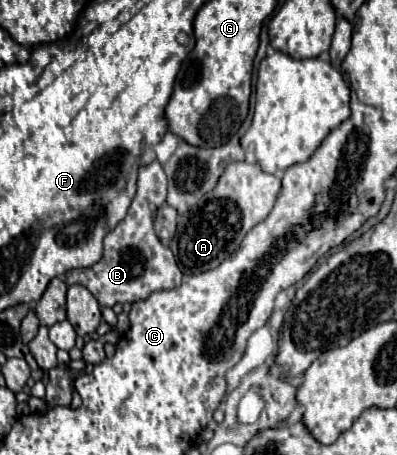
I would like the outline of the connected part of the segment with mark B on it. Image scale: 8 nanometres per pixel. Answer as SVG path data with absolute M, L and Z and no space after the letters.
M158 161L146 165L138 173L138 191L128 209L128 215L104 237L104 255L98 263L86 269L74 269L66 273L66 283L84 285L102 307L114 307L116 303L136 303L148 299L150 293L162 289L174 289L180 285L180 269L172 251L164 247L154 231L154 217L160 205L166 203L166 175Z

